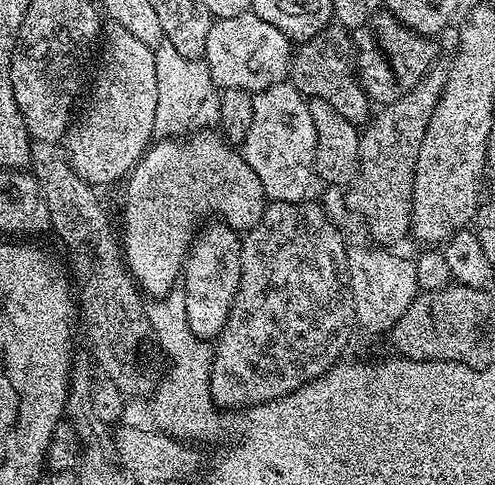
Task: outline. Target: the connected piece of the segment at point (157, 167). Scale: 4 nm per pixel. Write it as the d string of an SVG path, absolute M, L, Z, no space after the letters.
M213 131L213 133L193 133L190 132L184 139L157 139L150 144L149 148L145 150L145 153L136 165L130 169L127 176L125 185L125 210L121 213L121 225L119 221L119 241L123 246L123 264L125 268L131 274L133 280L139 286L142 294L148 295L149 293L153 299L161 299L170 292L174 287L173 284L178 284L179 278L183 273L183 266L185 263L185 254L189 252L195 234L199 229L199 222L202 219L208 218L209 212L213 212L224 224L229 225L230 228L238 231L248 231L255 227L255 223L259 223L259 219L263 215L265 206L267 204L267 198L263 191L263 185L259 183L259 175L255 175L255 171L251 171L251 167L245 162L244 156L234 146L230 145L220 132Z

